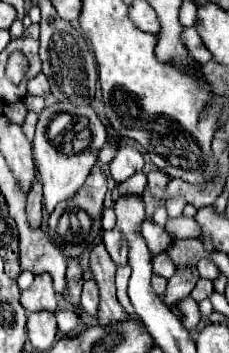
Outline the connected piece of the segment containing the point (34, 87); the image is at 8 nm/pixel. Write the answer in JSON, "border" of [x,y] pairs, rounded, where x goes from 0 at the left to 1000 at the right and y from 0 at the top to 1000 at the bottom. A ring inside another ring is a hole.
{"border":[[[166,207],[148,224],[122,224],[122,263],[140,263],[140,269],[192,269],[201,275],[218,263],[210,224],[183,207]]]}

